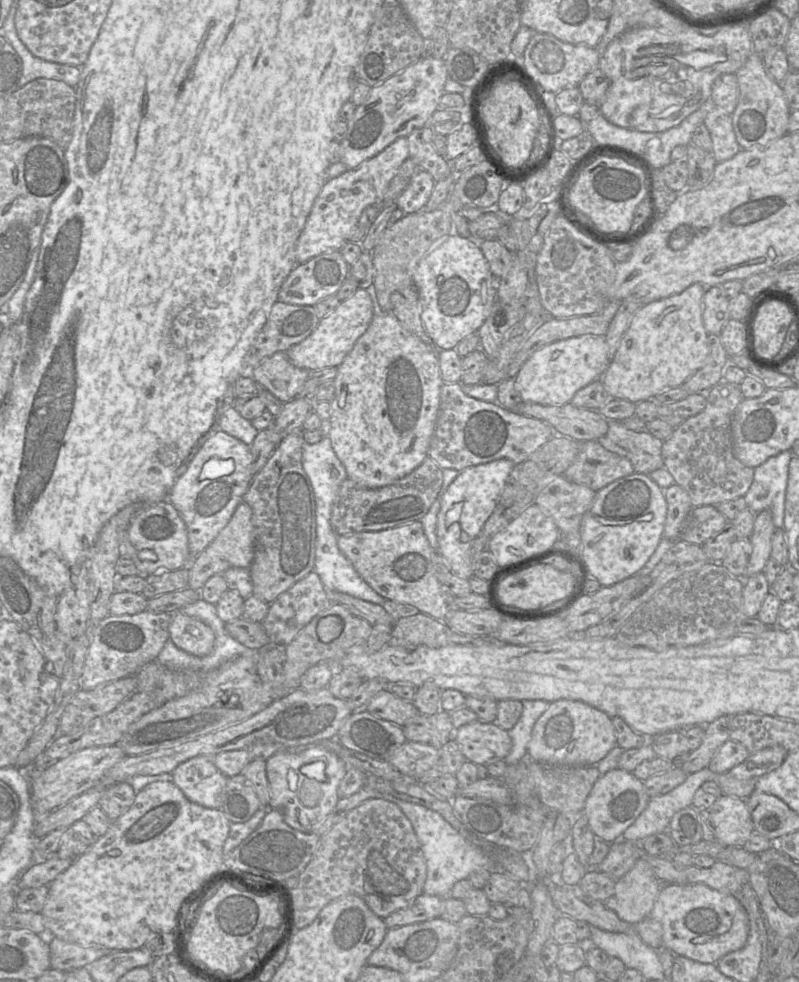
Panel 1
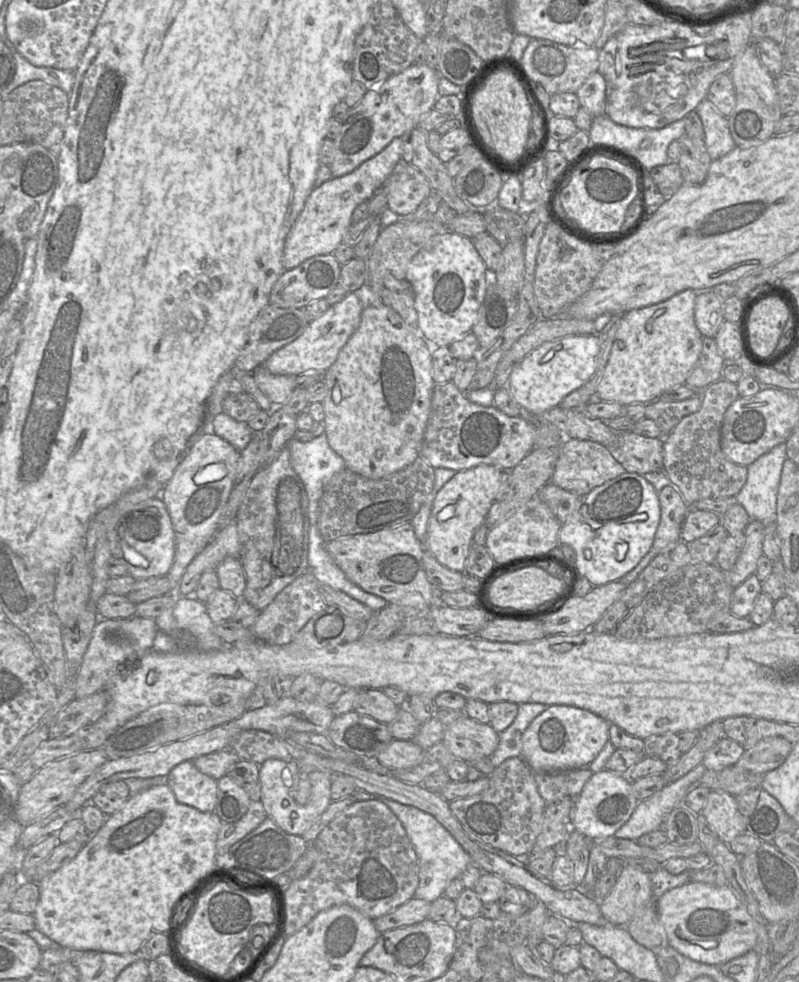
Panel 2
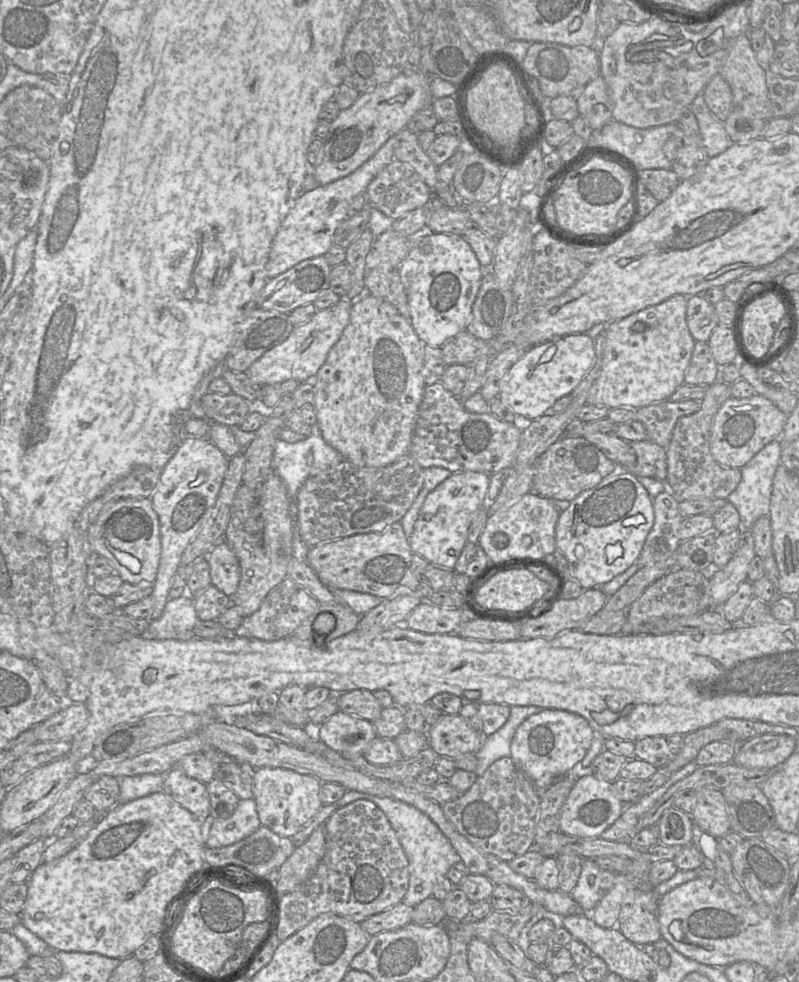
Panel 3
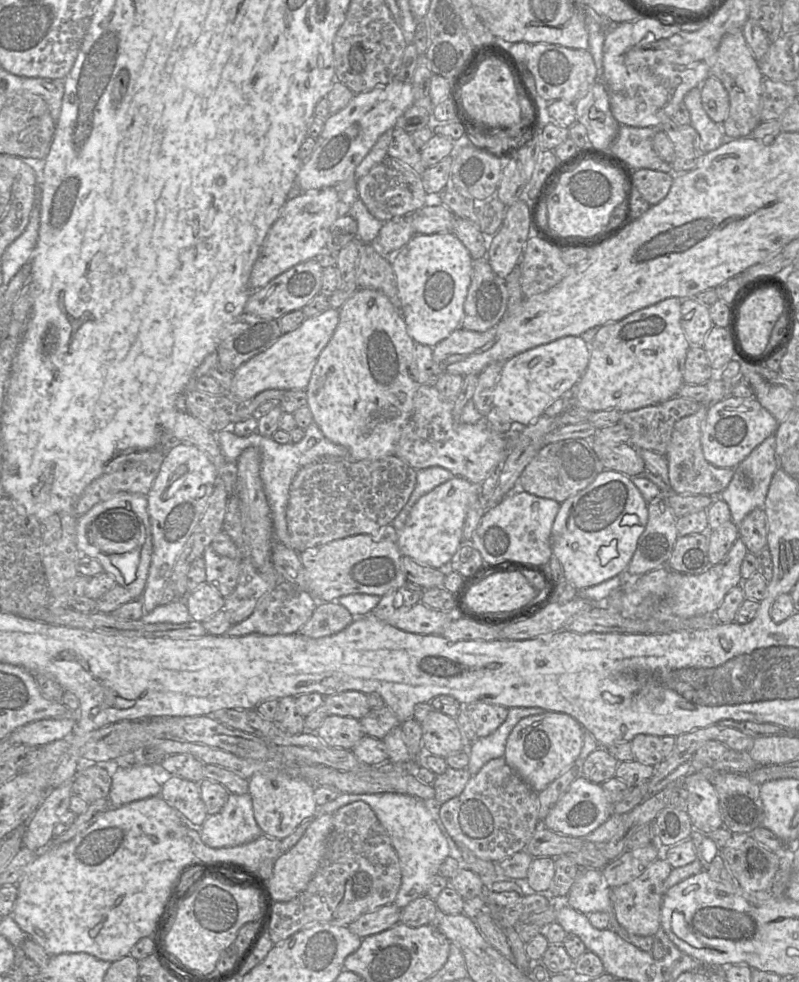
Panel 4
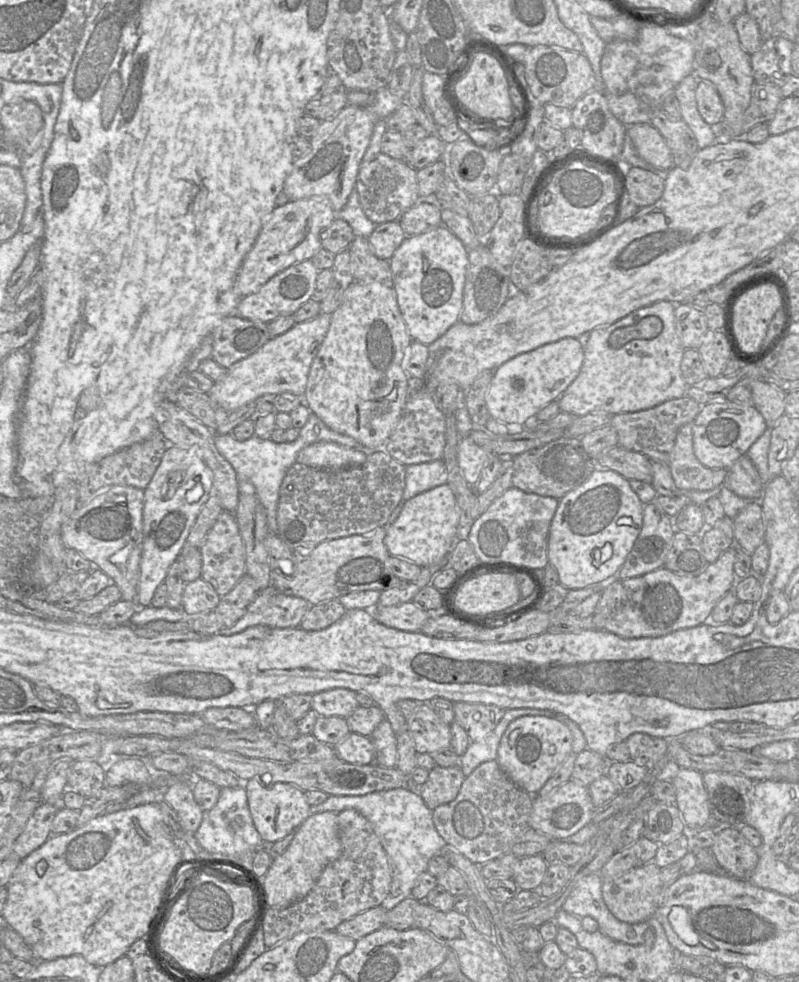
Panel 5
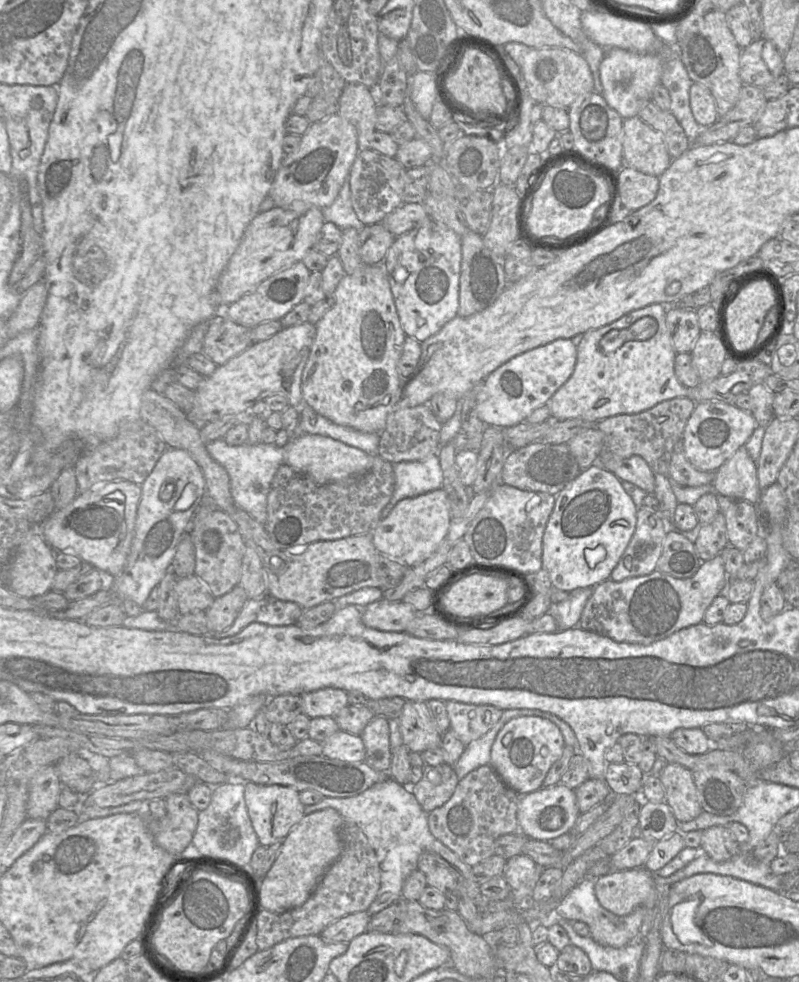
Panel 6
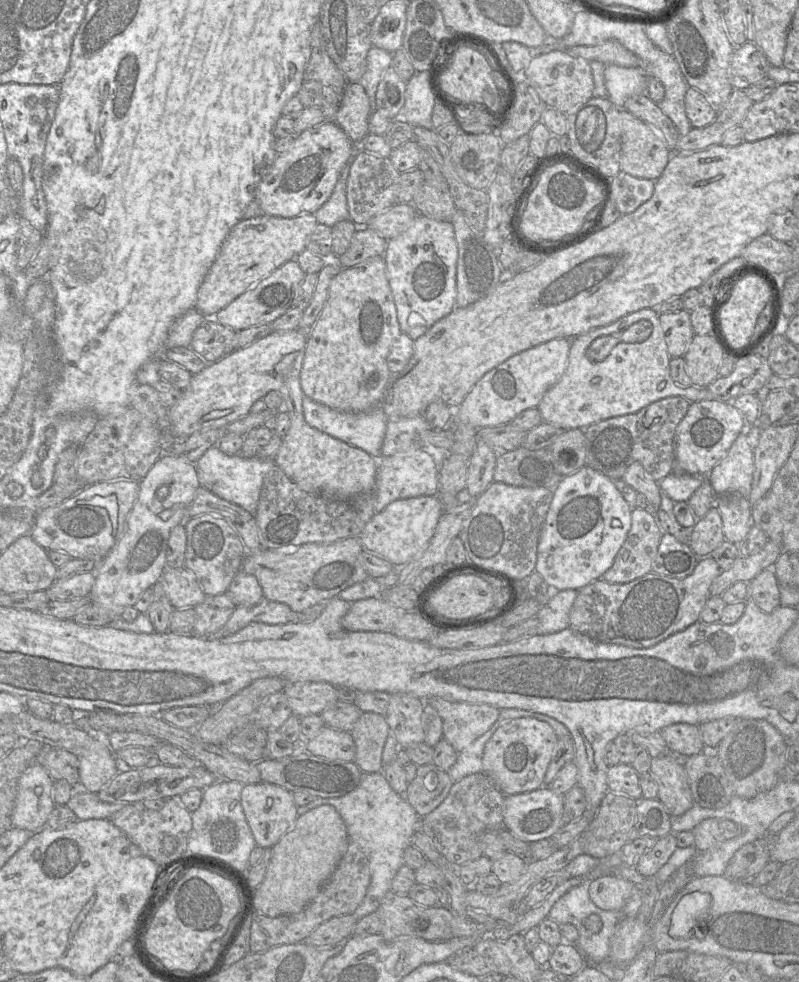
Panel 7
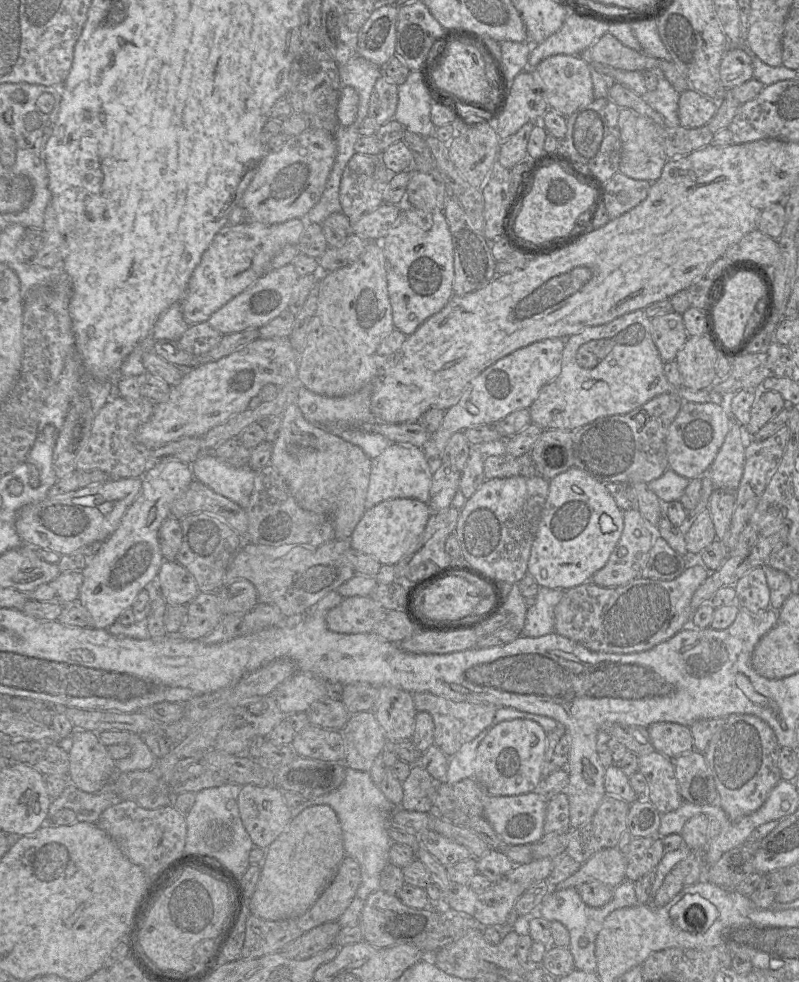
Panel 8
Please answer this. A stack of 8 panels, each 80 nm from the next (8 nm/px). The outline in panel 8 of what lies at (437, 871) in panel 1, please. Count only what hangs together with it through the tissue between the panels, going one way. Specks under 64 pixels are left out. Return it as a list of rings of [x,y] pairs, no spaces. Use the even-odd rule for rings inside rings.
[[[347,766],[346,779],[342,787],[329,794],[306,800],[301,805],[291,810],[292,818],[301,814],[305,809],[314,805],[329,805],[338,815],[343,829],[344,848],[350,856],[360,864],[362,881],[357,890],[357,896],[345,912],[338,918],[342,928],[353,927],[359,924],[365,899],[373,892],[380,889],[380,874],[390,862],[389,852],[393,842],[388,834],[388,826],[395,807],[383,794],[370,776],[370,772],[357,771]]]

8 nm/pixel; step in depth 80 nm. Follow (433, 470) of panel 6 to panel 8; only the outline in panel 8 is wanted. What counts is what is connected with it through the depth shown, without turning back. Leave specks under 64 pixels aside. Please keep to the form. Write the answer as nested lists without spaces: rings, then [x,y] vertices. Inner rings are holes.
[[[391,443],[378,457],[371,460],[366,509],[396,498],[411,498],[425,503],[429,502],[433,473],[420,447],[409,443]]]

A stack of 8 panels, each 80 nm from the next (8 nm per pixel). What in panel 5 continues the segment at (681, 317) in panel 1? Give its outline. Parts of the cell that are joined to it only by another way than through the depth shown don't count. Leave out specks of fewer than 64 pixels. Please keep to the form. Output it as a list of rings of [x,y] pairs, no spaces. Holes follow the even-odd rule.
[[[659,301],[639,308],[613,324],[590,331],[580,373],[557,399],[560,411],[578,417],[591,412],[615,415],[646,410],[685,396],[688,385],[683,380],[680,369],[685,349],[677,334],[674,309],[671,302]]]

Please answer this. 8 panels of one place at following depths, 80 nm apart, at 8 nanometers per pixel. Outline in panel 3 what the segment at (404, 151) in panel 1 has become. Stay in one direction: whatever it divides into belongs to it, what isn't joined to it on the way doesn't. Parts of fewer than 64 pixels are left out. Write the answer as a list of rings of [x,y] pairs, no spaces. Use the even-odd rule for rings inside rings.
[[[394,136],[390,137],[371,158],[349,175],[303,192],[296,199],[273,238],[265,265],[268,280],[303,260],[325,255],[333,245],[333,235],[337,226],[347,218],[347,209],[352,200],[359,194],[365,194],[372,179],[395,159],[394,141]]]

